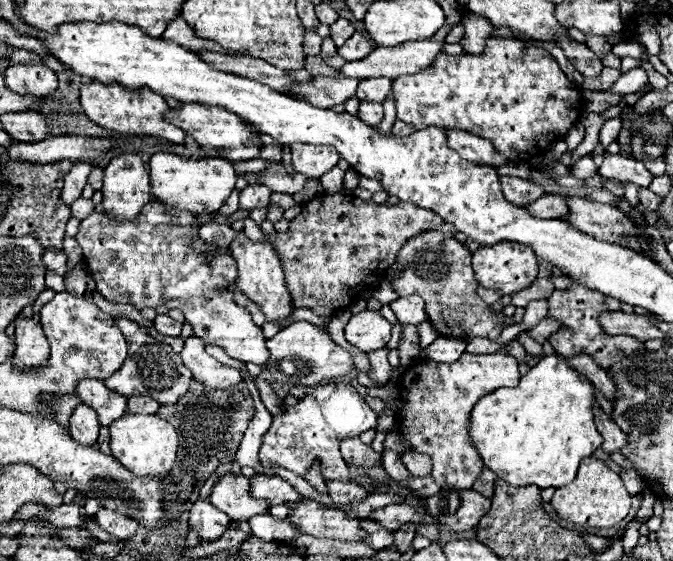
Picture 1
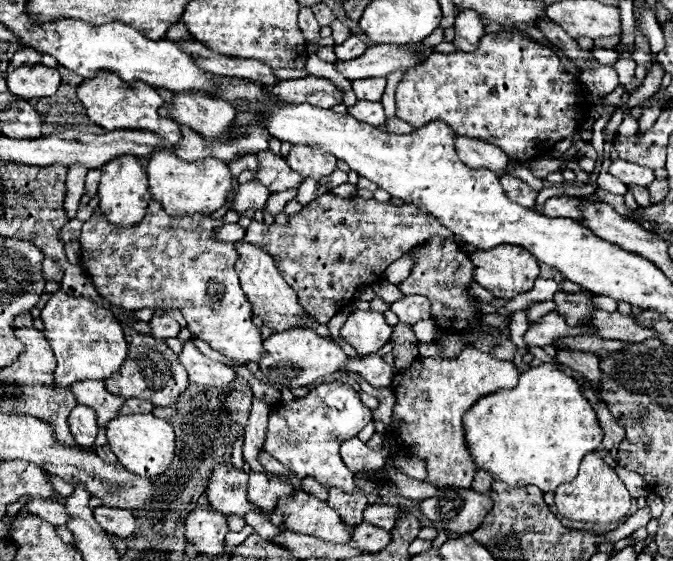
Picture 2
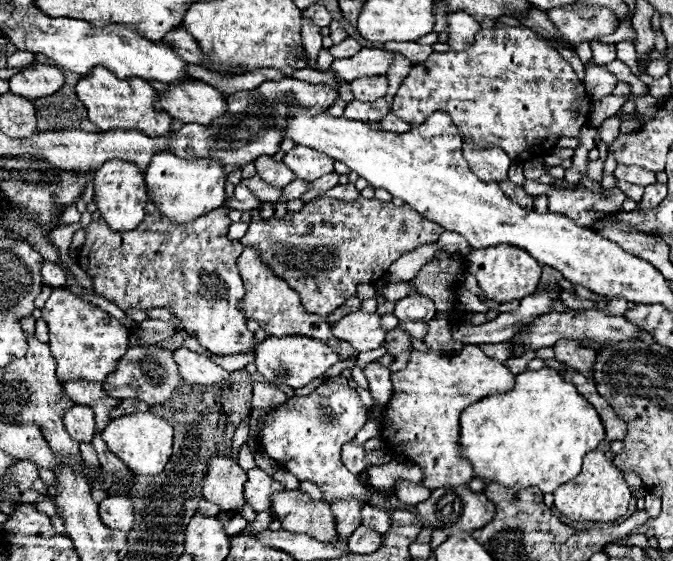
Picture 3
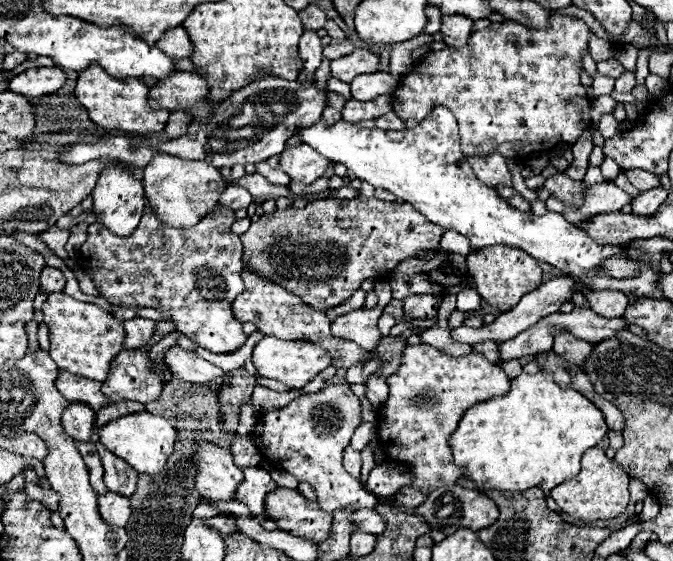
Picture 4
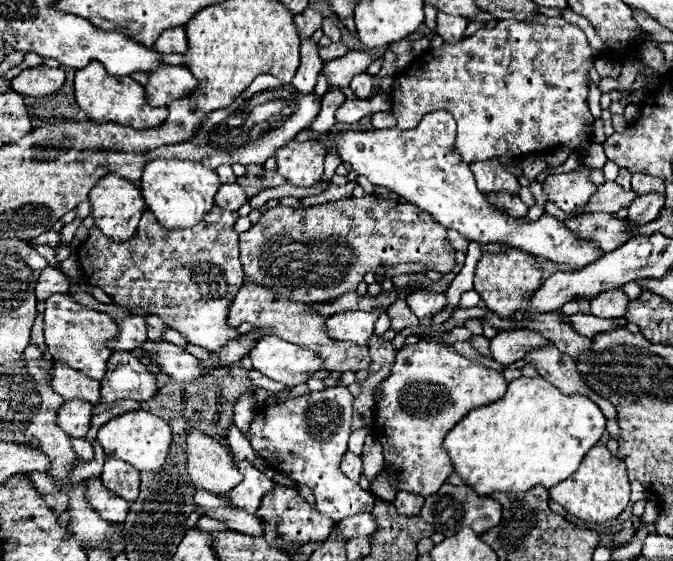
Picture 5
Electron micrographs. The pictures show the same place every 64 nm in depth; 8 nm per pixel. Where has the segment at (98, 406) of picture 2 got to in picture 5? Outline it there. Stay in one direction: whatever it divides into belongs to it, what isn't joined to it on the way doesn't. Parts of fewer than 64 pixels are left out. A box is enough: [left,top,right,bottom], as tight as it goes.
[50,362,100,404]

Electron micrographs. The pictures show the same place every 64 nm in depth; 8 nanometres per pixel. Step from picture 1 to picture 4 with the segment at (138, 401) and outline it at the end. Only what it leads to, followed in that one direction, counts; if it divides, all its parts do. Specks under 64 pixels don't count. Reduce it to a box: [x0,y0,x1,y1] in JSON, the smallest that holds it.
[94,400,144,428]

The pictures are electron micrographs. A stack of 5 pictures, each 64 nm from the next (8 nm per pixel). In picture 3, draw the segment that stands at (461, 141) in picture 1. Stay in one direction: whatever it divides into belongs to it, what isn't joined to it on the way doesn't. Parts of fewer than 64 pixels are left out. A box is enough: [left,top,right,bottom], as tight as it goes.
[464,144,510,180]

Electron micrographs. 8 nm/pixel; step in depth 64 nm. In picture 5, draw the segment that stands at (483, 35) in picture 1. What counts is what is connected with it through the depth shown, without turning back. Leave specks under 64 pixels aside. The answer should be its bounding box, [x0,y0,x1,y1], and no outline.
[436,12,468,42]

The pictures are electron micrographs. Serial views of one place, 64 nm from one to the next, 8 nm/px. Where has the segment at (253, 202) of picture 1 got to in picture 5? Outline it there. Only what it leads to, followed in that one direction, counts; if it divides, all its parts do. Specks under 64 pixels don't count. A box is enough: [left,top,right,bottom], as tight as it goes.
[216,184,248,210]

